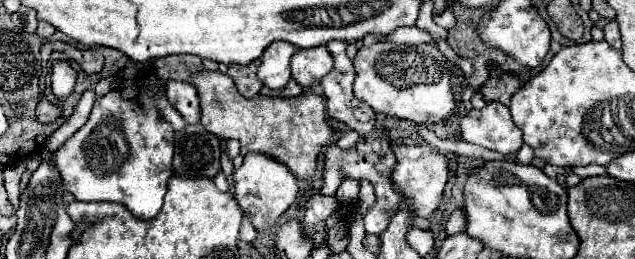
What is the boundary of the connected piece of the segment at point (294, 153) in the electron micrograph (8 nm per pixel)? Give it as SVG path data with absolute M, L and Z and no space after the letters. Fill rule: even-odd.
M200 72L192 78L192 84L200 96L202 126L218 138L236 138L242 148L240 154L248 152L268 154L274 160L288 166L288 170L300 180L312 180L316 176L316 164L322 150L334 142L334 128L328 124L324 98L304 90L294 98L272 98L254 96L244 98L228 74L222 72Z

